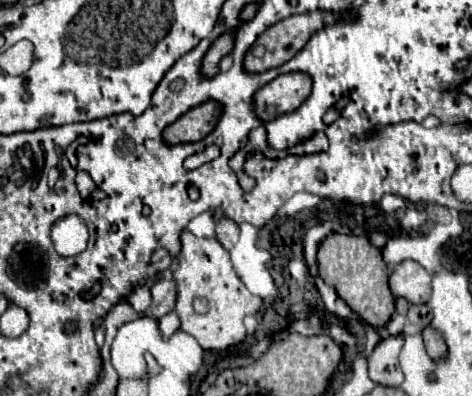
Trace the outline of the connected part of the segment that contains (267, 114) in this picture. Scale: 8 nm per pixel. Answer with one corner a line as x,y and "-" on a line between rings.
284,73
264,85
254,95
256,115
260,121
272,121
282,113
298,109
312,91
312,79
306,73

